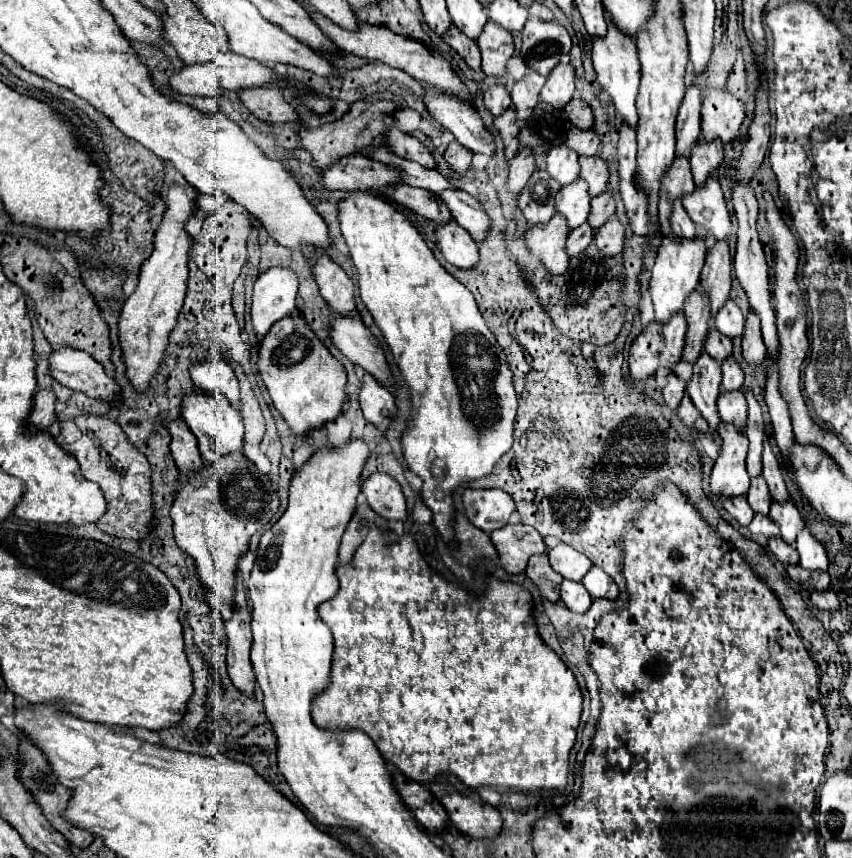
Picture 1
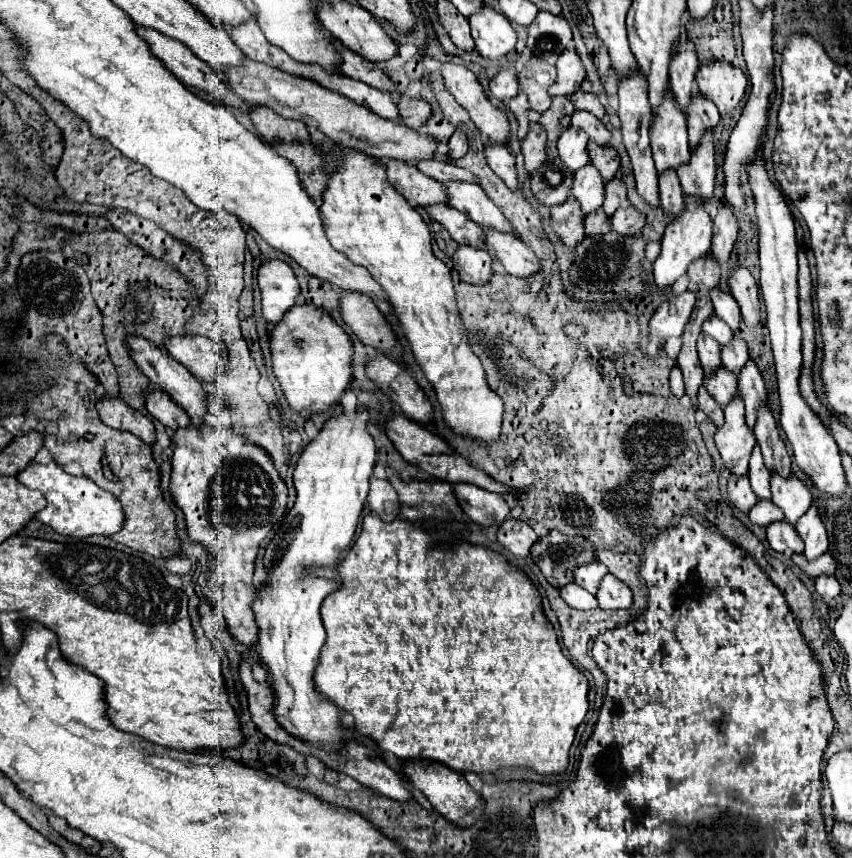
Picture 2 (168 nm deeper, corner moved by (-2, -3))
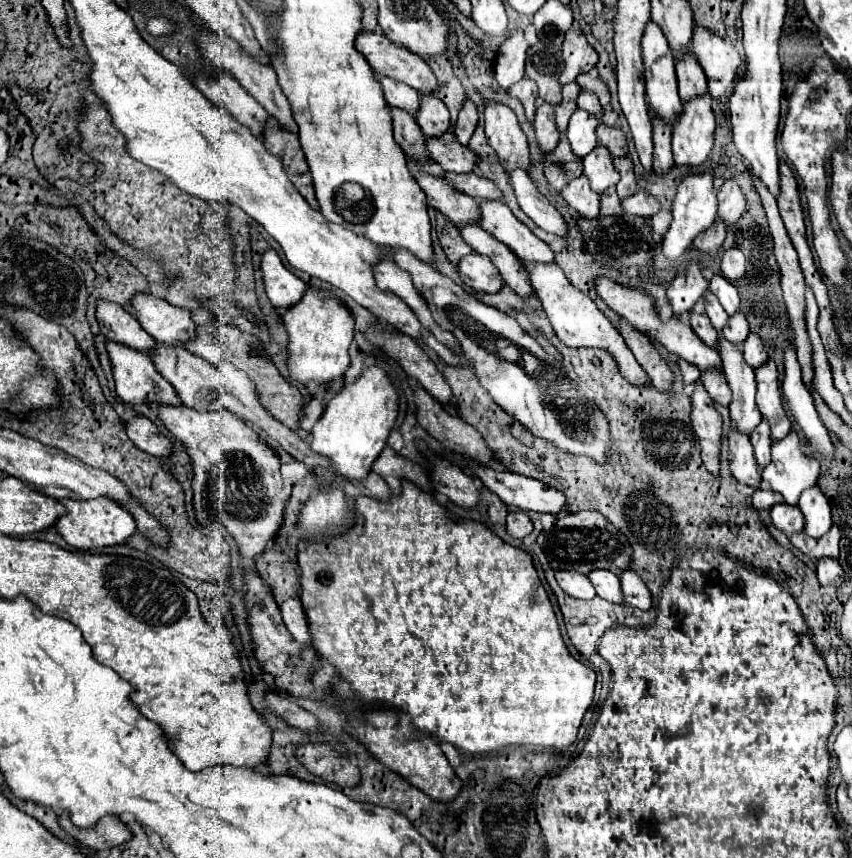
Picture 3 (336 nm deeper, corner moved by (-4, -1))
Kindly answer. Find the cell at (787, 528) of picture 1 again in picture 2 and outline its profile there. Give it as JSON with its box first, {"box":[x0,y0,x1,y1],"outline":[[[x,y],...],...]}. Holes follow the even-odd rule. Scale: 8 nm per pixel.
{"box":[770,475,812,527],"outline":[[[772,475],[772,485],[770,487],[772,487],[772,503],[782,509],[786,523],[790,523],[794,527],[798,523],[798,519],[812,505],[810,491],[796,477],[782,479],[782,477]]]}

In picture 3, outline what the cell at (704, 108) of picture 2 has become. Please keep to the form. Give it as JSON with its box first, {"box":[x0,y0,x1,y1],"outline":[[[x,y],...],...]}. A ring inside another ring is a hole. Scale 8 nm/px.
{"box":[676,53,706,101],"outline":[[[682,53],[676,61],[676,77],[678,77],[678,87],[682,101],[688,101],[696,95],[706,93],[706,75],[700,67],[700,63],[690,55]]]}

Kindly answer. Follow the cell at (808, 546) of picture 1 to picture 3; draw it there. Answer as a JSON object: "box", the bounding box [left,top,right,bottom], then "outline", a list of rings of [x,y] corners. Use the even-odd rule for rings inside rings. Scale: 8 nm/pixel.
{"box":[800,485,832,537],"outline":[[[818,485],[808,487],[800,495],[800,509],[806,519],[806,535],[810,537],[822,537],[830,527],[832,527],[832,517],[830,517],[830,503],[828,497],[822,493]]]}

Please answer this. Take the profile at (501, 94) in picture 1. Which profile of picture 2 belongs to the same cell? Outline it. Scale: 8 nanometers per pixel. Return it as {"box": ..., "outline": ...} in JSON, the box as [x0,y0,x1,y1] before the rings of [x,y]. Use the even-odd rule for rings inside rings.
{"box":[490,67,520,101],"outline":[[[510,67],[510,69],[498,71],[498,75],[490,81],[490,91],[498,101],[506,101],[506,99],[516,97],[520,91],[520,85],[516,81],[516,69]]]}

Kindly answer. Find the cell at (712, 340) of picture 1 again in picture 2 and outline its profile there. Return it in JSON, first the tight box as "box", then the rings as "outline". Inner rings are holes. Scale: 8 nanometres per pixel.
{"box":[702,315,734,345],"outline":[[[716,315],[710,317],[708,321],[704,321],[702,331],[706,335],[710,335],[712,339],[716,339],[720,345],[728,345],[728,341],[732,341],[732,337],[734,337],[732,329],[728,329],[728,325],[724,325]]]}

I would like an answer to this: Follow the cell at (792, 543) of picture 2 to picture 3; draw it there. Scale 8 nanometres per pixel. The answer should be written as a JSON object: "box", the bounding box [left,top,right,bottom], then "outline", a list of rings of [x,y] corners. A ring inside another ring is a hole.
{"box":[770,503,804,535],"outline":[[[776,503],[776,505],[770,509],[770,515],[772,515],[774,527],[780,529],[782,533],[786,533],[786,535],[798,533],[798,531],[802,531],[802,527],[804,527],[804,515],[802,515],[802,511],[800,511],[796,505]]]}

